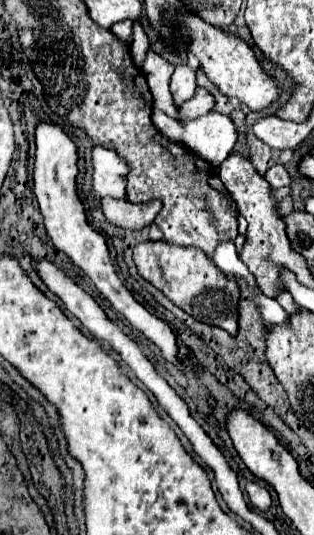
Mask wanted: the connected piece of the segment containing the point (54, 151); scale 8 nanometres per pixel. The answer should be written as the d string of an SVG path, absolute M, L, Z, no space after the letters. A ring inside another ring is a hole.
M39 123L35 129L35 143L37 143L37 151L35 151L35 167L33 167L33 193L37 197L37 203L41 205L39 209L45 217L47 235L51 237L53 245L59 251L63 251L73 261L73 265L79 265L79 269L83 269L91 277L91 281L95 283L99 293L113 305L115 311L119 311L135 329L139 329L147 339L151 339L161 349L161 353L167 361L175 363L181 369L181 363L177 359L177 343L175 343L173 331L169 329L167 323L163 323L161 319L151 315L141 303L137 303L133 299L131 291L117 277L105 237L101 233L97 233L87 221L83 203L77 195L79 155L77 155L75 143L55 123Z

